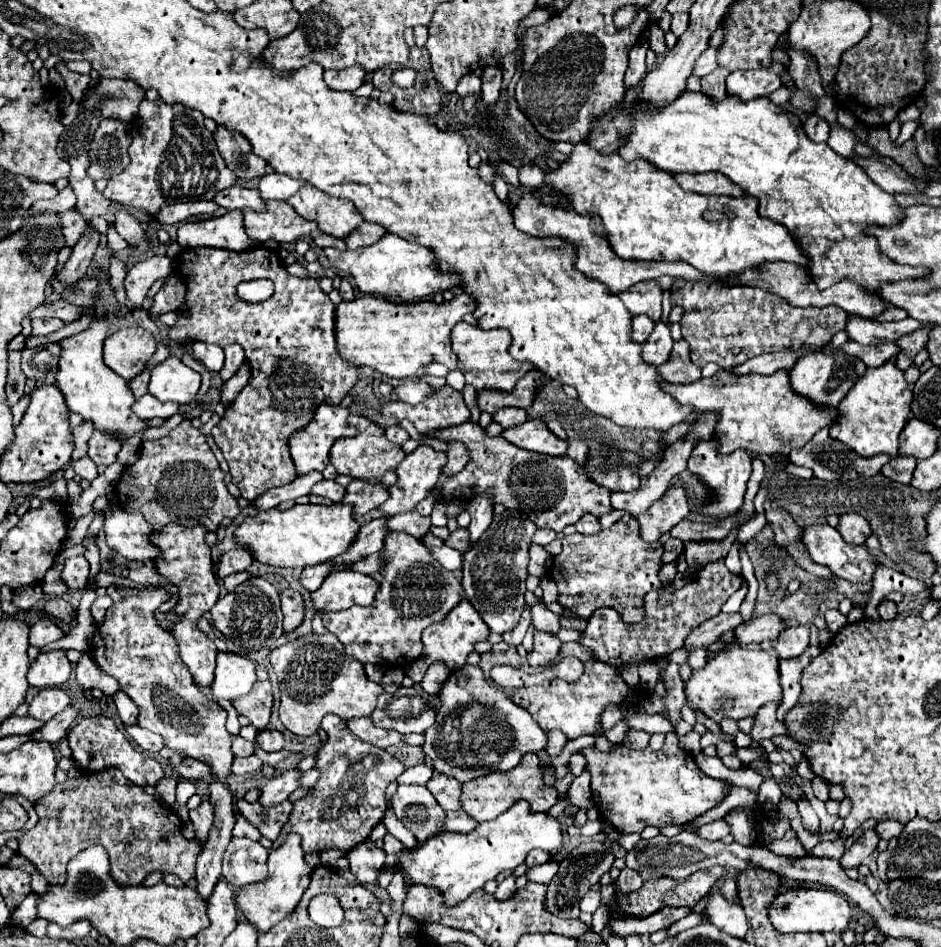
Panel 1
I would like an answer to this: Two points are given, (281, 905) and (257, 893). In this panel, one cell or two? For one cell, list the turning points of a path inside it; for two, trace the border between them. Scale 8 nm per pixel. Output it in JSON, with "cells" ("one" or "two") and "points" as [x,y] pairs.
{"cells":"one","points":[[271,903]]}

